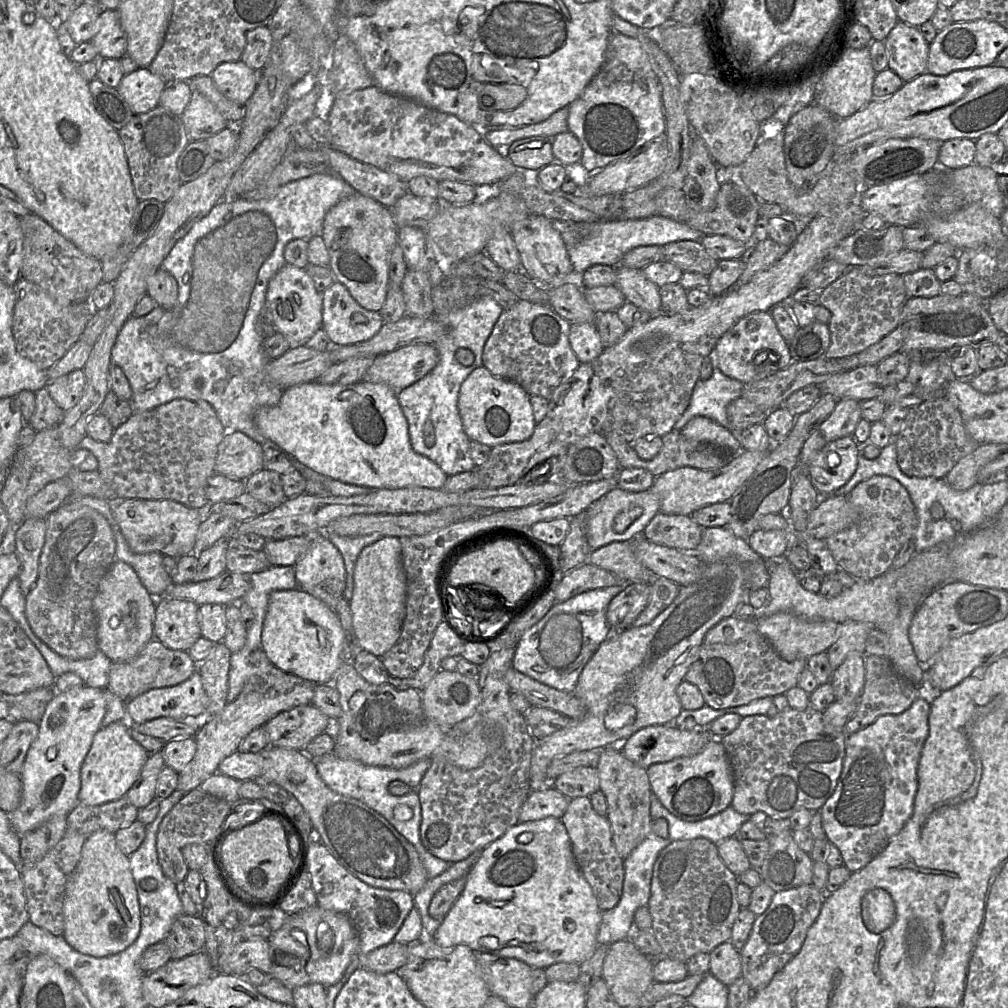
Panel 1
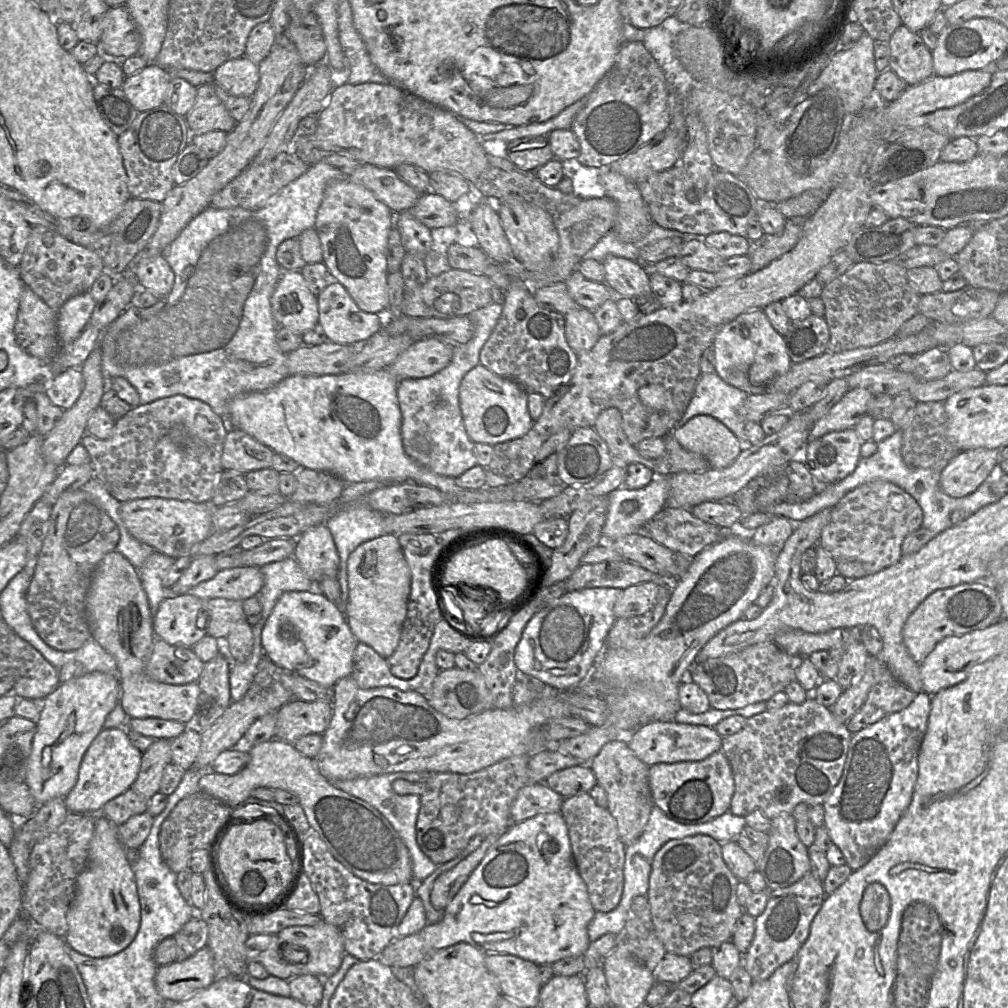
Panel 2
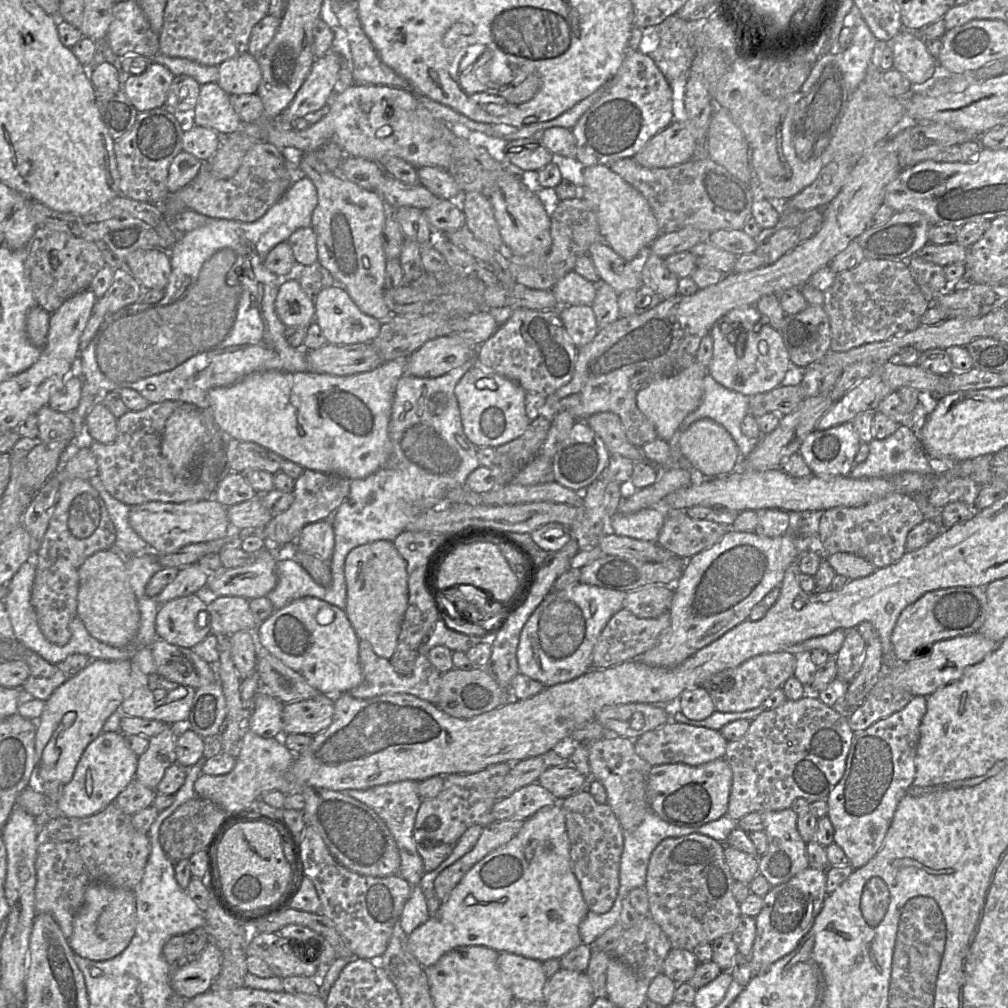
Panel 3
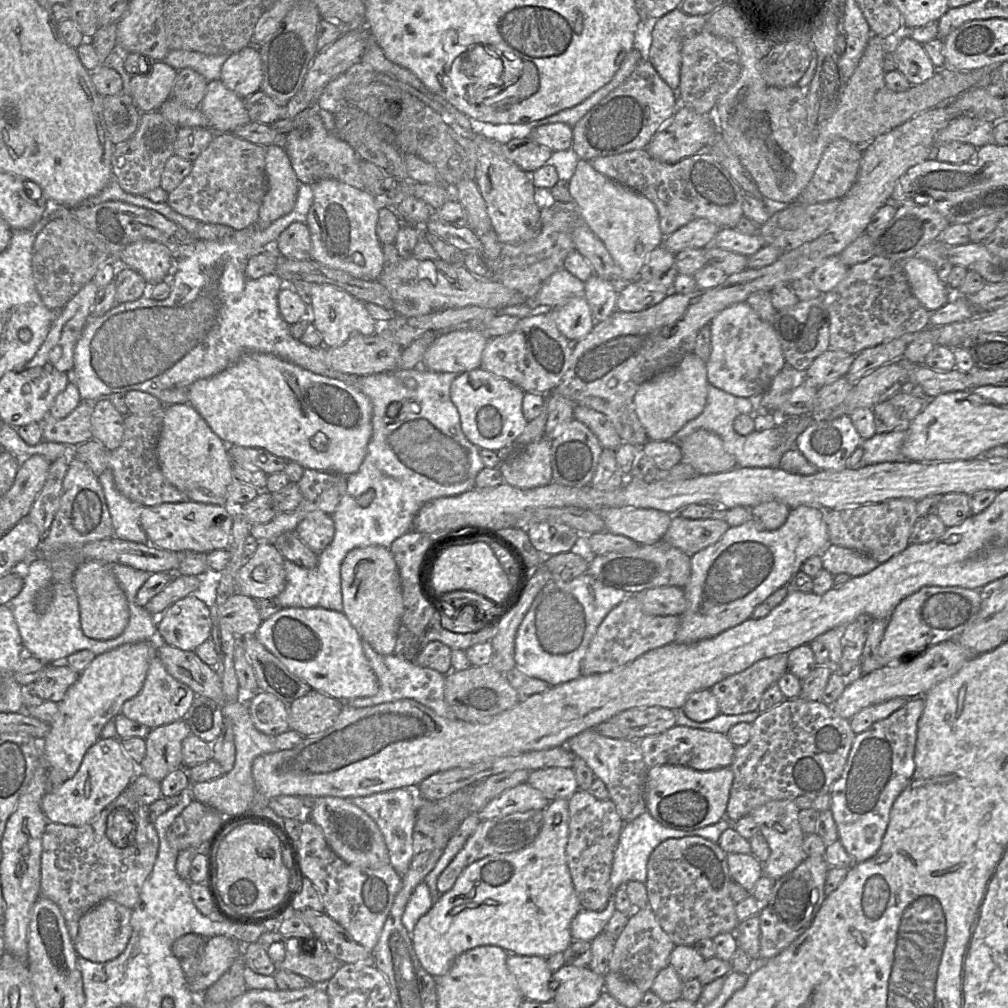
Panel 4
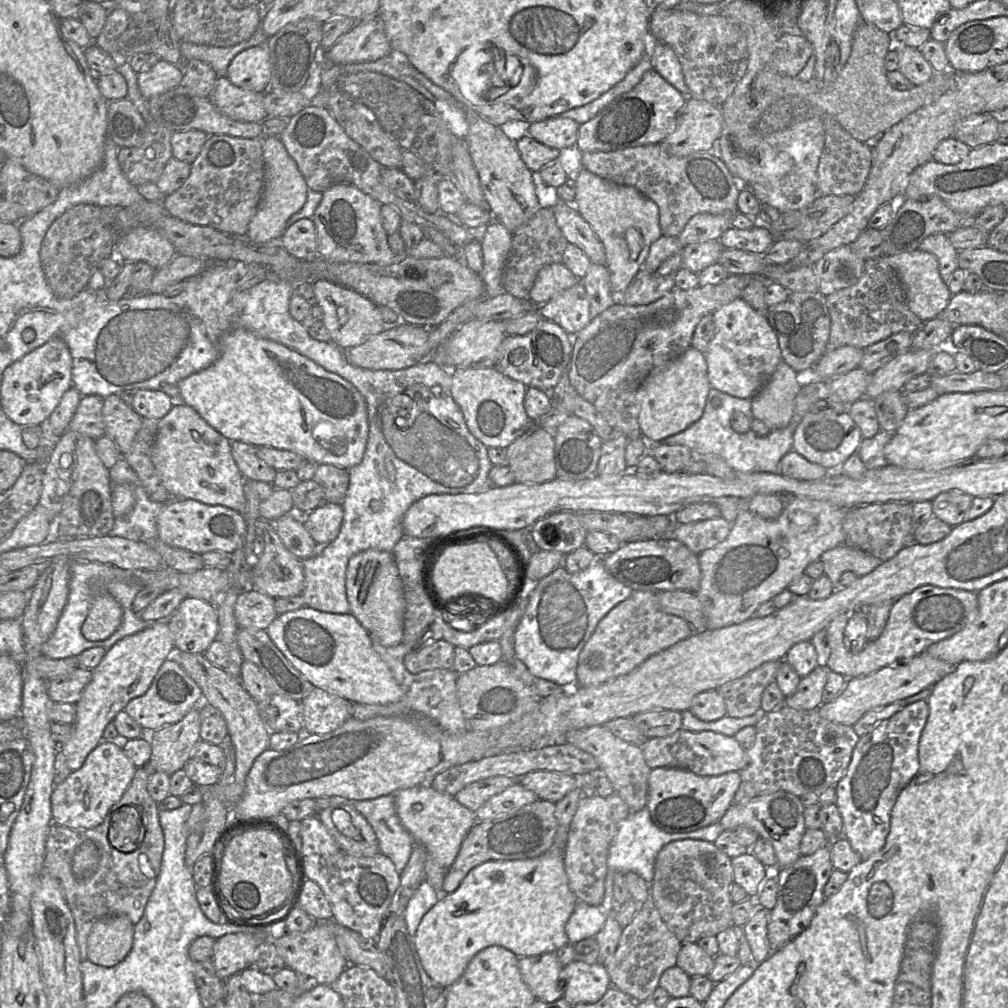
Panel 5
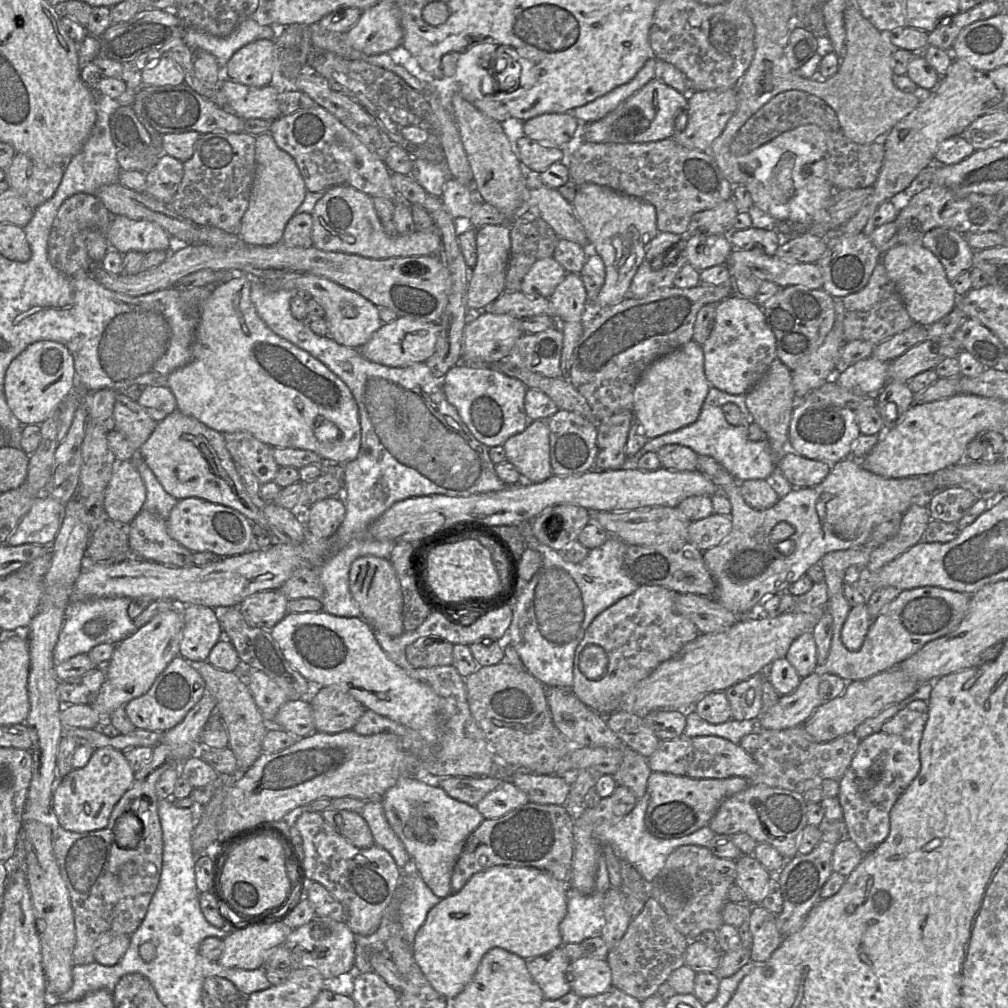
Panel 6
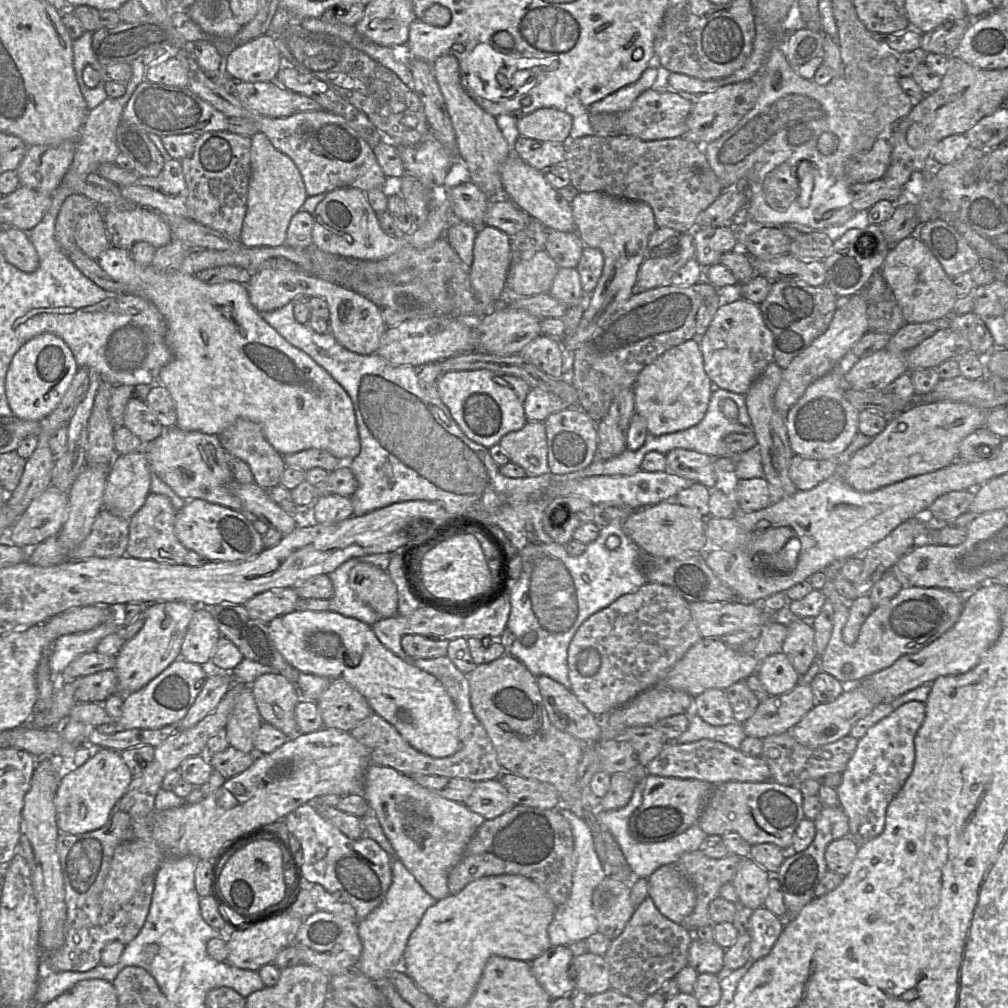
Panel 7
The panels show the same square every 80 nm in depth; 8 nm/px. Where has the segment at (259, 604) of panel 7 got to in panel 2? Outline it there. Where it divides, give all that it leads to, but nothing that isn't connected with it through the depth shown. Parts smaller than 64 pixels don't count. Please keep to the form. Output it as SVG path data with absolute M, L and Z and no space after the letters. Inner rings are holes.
M214 598L205 601L208 615L207 634L216 639L226 638L233 626L245 619L242 601Z

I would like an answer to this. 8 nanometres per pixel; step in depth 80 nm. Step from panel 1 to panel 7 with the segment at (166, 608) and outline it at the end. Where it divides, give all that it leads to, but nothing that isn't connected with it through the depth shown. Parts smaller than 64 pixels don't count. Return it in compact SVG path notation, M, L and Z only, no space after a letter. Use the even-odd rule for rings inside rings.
M195 607L181 645L180 658L203 666L210 659L221 638L213 616L206 607Z

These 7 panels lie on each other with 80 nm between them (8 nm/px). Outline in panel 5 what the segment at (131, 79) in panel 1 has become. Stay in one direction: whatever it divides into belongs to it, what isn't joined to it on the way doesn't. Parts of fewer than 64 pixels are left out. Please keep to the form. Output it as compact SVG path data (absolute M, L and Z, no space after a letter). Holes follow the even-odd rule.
M163 59L137 74L139 91L146 100L179 86L182 78L182 67Z

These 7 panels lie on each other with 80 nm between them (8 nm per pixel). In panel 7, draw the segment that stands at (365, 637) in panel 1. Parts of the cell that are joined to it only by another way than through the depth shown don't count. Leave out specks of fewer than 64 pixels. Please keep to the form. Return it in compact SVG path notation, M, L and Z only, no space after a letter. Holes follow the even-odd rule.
M359 562L348 575L351 589L381 619L398 615L398 592L387 570L371 563Z

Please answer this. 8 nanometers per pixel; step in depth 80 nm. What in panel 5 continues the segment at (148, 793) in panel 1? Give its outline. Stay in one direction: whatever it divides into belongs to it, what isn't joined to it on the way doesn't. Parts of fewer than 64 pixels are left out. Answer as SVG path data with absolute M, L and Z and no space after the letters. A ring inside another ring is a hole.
M196 706L180 721L149 733L151 757L148 763L156 772L170 776L191 759L199 740L200 715Z

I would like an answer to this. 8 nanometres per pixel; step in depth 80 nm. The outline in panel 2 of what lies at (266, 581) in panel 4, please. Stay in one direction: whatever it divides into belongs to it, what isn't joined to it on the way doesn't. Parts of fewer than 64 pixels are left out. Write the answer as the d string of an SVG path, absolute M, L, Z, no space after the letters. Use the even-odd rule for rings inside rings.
M241 566L219 571L212 579L191 588L186 594L204 601L224 598L244 601L256 596L264 585L264 577L259 567Z

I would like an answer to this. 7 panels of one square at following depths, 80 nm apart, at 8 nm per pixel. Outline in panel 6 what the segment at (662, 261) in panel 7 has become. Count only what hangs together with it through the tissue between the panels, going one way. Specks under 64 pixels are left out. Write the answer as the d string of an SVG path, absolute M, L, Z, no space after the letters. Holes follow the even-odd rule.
M686 249L678 254L673 264L659 270L653 270L644 259L631 281L627 297L642 298L657 289L674 286L676 275L686 263Z

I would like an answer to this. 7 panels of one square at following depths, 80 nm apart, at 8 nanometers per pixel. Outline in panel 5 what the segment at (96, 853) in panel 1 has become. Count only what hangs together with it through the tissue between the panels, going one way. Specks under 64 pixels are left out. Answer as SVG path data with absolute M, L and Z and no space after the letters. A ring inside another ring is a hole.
M126 915L97 920L88 936L86 959L96 965L113 967L129 953L134 925Z

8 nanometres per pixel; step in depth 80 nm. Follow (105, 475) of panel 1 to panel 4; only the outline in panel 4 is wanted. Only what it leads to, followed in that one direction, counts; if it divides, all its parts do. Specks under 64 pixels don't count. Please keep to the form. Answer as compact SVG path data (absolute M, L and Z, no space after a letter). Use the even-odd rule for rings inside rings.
M165 406L144 416L127 414L124 418L124 434L121 444L116 449L107 451L107 468L112 472L117 490L128 499L143 506L190 501L185 493L169 483L158 463L157 443L164 413Z

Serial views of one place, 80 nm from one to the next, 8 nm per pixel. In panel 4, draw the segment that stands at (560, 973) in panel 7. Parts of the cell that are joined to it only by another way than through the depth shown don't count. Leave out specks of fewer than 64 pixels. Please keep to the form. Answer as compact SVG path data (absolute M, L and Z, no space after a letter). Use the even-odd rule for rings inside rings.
M508 954L507 967L514 975L524 999L545 1003L554 999L554 991L550 988L553 972L546 958Z

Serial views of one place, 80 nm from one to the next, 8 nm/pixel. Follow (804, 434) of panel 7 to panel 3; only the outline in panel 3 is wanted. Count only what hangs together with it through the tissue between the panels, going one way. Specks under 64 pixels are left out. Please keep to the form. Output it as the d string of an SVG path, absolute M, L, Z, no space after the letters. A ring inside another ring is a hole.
M852 422L827 430L813 430L802 442L799 453L817 476L847 476L861 440Z

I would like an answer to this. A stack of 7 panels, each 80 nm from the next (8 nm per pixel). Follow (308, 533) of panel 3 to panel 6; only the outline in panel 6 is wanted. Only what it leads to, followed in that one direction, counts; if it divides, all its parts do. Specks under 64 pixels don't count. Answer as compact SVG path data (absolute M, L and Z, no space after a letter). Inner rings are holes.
M334 496L312 504L307 524L308 533L329 538L336 534L346 516L343 497Z

